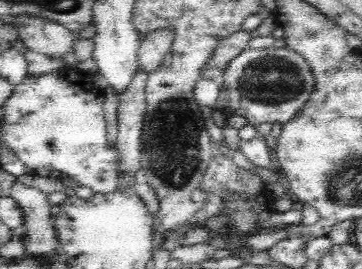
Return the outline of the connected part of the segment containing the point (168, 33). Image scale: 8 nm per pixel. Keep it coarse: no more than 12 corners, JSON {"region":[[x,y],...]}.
{"region":[[172,30],[147,33],[137,64],[147,74],[171,51]]}

